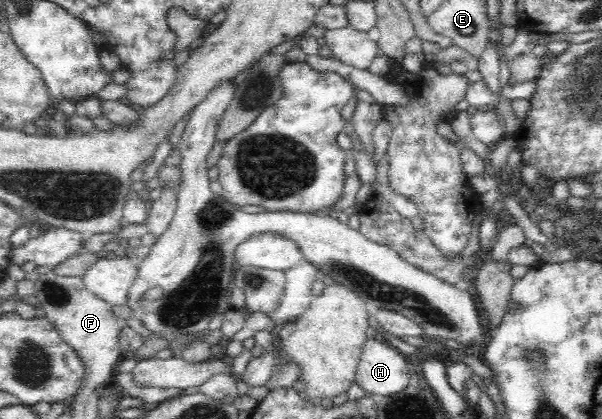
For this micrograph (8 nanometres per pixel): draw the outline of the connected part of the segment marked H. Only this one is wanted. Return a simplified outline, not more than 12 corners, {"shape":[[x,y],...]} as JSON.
{"shape":[[380,338],[364,343],[356,383],[389,397],[409,385],[411,367]]}

